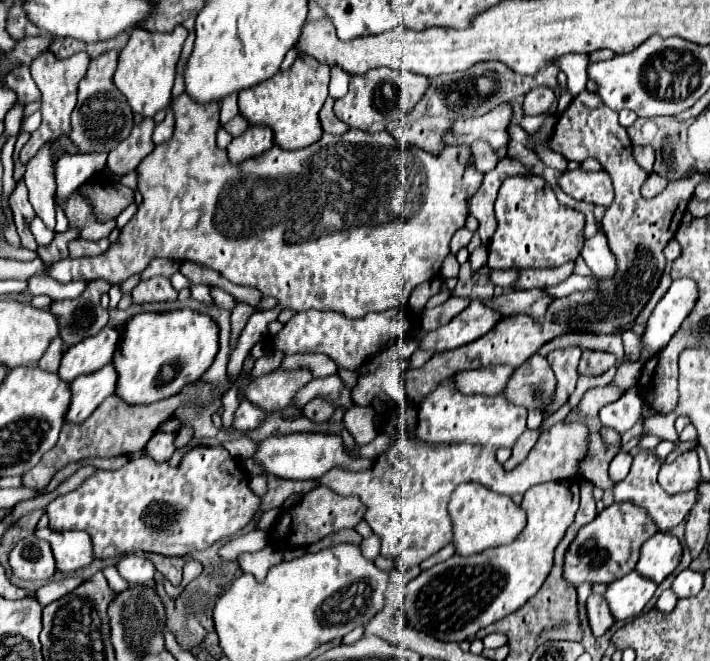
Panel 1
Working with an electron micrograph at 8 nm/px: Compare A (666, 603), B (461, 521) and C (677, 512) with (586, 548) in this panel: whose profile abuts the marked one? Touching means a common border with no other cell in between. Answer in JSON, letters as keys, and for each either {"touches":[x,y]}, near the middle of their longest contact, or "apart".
{"A":"apart","B":"apart","C":{"touches":[642,509]}}

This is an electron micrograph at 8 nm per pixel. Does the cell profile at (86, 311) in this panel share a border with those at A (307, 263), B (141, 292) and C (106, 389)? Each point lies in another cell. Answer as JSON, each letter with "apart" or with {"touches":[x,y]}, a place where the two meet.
{"A":{"touches":[100,279]},"B":"apart","C":"apart"}

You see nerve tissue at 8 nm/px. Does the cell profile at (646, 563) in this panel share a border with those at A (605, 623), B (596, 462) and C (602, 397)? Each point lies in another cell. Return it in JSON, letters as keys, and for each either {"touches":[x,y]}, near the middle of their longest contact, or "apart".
{"A":"apart","B":"apart","C":"apart"}

